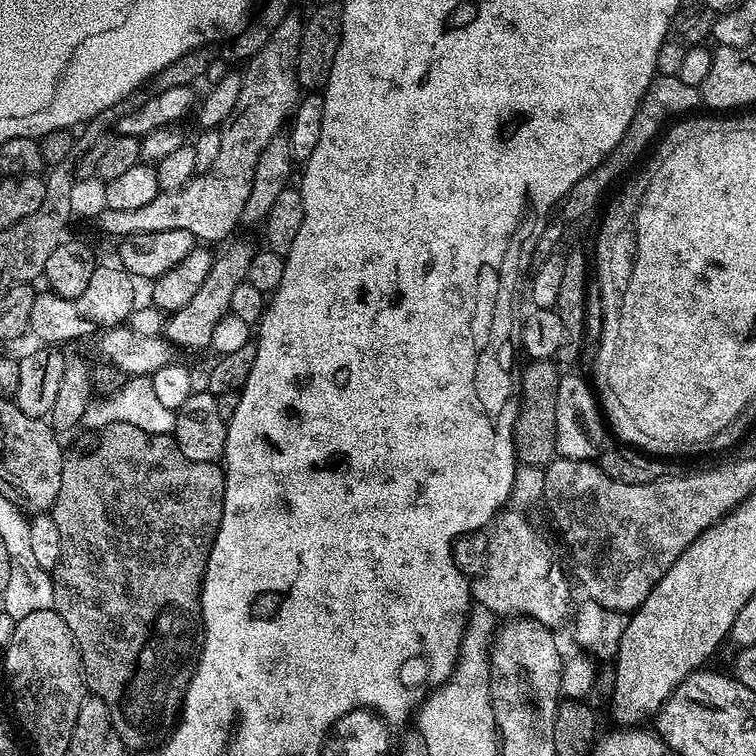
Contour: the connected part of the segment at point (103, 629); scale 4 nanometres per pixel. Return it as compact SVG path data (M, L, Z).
M114 423L104 428L103 431L99 433L99 436L100 441L97 442L96 449L94 449L93 452L88 452L85 456L78 457L77 460L69 459L67 463L65 463L64 469L62 470L62 482L58 486L58 498L54 502L52 509L50 509L52 521L58 526L58 534L62 542L62 558L58 562L54 575L51 577L52 585L54 586L54 607L56 613L62 618L62 622L66 622L66 626L70 626L70 634L76 640L76 646L80 650L80 666L84 670L84 682L87 691L91 693L91 695L102 698L102 702L106 702L114 730L120 735L120 739L124 741L125 745L132 747L133 744L134 747L142 747L141 749L143 749L145 746L151 745L153 741L157 739L155 736L158 735L160 731L163 733L165 729L177 719L180 705L184 698L184 692L188 688L188 683L192 677L194 661L198 655L198 633L202 628L200 618L200 588L204 584L204 571L206 570L208 555L212 549L212 543L216 537L218 526L222 522L222 510L224 509L224 469L216 462L207 464L206 462L194 462L190 458L186 458L186 454L182 454L182 450L178 450L178 442L176 441L175 435L166 432L147 432L146 430L138 429L137 426Z

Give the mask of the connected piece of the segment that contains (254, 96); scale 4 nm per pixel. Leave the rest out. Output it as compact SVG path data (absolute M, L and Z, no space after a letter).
M290 14L274 30L272 41L262 50L258 50L256 57L248 61L242 72L244 85L238 94L238 102L234 102L234 110L224 119L219 129L221 136L221 149L217 161L214 162L208 172L202 172L193 176L192 181L173 192L159 192L149 205L142 206L138 211L139 231L157 232L158 230L190 230L190 234L196 236L197 241L224 240L227 241L236 224L241 223L240 215L246 206L246 198L250 198L250 186L254 182L254 166L258 162L258 154L266 150L266 146L276 136L281 135L286 121L291 117L298 103L298 85L296 83L296 48L294 42L300 39L301 21L295 20L295 15Z

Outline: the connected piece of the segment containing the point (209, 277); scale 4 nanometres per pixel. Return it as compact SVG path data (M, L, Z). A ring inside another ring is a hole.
M229 243L221 256L217 255L210 266L210 274L206 274L206 279L202 281L202 286L198 286L198 291L194 293L194 298L182 306L182 310L171 313L163 321L162 336L169 345L177 344L180 348L185 348L188 352L196 352L199 348L207 349L212 342L214 326L228 312L230 297L234 294L234 289L245 283L250 270L250 258L252 248L246 244Z

